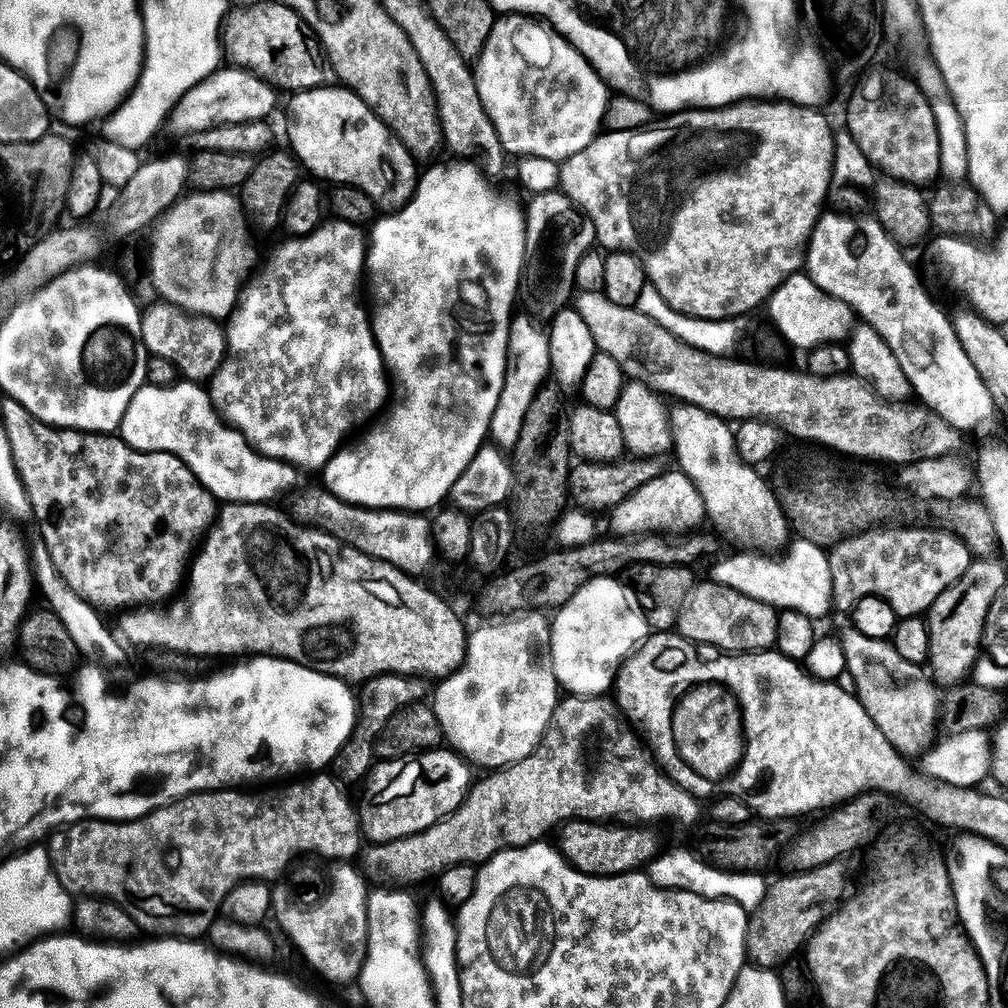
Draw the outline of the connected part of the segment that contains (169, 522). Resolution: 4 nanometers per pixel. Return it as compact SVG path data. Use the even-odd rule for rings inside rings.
M67 431L64 435L64 444L13 444L12 446L16 453L17 466L29 491L36 488L36 480L40 480L40 472L36 472L36 456L48 456L48 460L52 460L52 464L44 464L44 484L48 484L48 497L64 496L64 508L60 508L60 513L54 516L54 525L65 544L66 554L69 555L66 568L79 584L76 592L80 596L101 609L120 607L123 609L131 606L152 606L175 597L179 593L176 592L179 588L181 591L190 571L193 552L208 534L218 515L216 497L208 493L206 486L202 486L200 479L184 465L184 461L165 452L139 452L137 448L132 448L124 443L123 439L112 434L102 434L98 440L76 440L76 432Z

